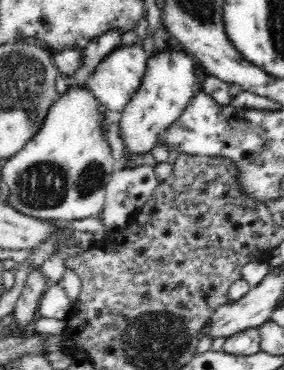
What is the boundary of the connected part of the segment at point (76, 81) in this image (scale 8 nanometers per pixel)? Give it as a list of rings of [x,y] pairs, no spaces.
[[[108,29],[100,36],[90,40],[90,43],[83,48],[82,67],[70,76],[70,81],[75,86],[86,86],[90,74],[94,72],[97,66],[105,60],[114,50],[121,47],[120,38],[122,31]]]

